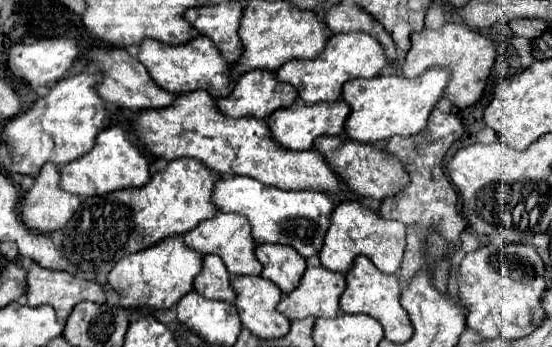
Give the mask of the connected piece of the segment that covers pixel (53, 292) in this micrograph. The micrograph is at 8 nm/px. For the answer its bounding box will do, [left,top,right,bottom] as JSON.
[27,262,105,324]

